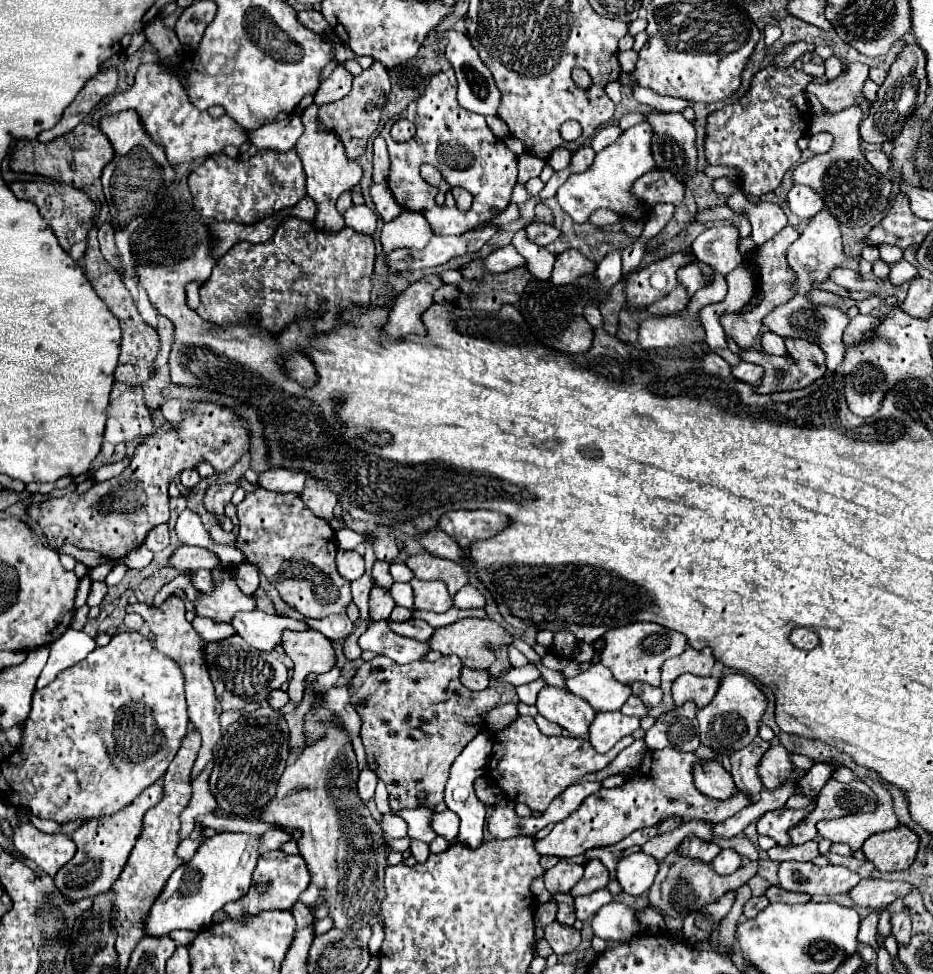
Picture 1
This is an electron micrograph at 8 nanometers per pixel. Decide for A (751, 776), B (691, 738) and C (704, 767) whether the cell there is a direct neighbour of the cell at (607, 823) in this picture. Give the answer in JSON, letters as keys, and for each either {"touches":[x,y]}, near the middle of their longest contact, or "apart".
{"A":{"touches":[745,792]},"B":{"touches":[672,748]},"C":{"touches":[703,792]}}

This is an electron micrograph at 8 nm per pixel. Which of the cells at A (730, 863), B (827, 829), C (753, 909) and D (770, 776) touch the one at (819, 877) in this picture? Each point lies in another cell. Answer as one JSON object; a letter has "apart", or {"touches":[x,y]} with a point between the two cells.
{"A":"apart","B":"apart","C":"apart","D":"apart"}

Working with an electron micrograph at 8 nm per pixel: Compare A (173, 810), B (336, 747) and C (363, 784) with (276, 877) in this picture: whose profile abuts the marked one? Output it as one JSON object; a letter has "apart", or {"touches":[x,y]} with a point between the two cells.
{"A":"apart","B":{"touches":[309,875]},"C":"apart"}

